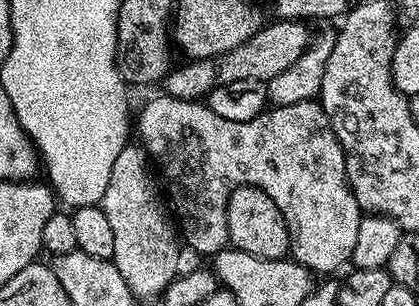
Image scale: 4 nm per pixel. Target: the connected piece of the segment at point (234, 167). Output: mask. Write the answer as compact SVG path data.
M165 92L159 94L159 98L152 99L139 114L137 111L136 134L142 137L140 145L146 151L149 161L160 174L162 169L163 176L174 185L178 193L176 222L185 245L203 256L213 256L227 249L226 209L230 194L241 186L255 186L276 200L276 208L280 208L288 224L290 241L296 247L296 261L301 266L306 266L315 275L330 276L333 270L350 262L352 248L356 248L356 231L360 229L364 212L350 191L344 152L321 101L275 106L263 110L260 116L252 120L237 122L216 116L216 112L207 108L205 101L189 102Z

